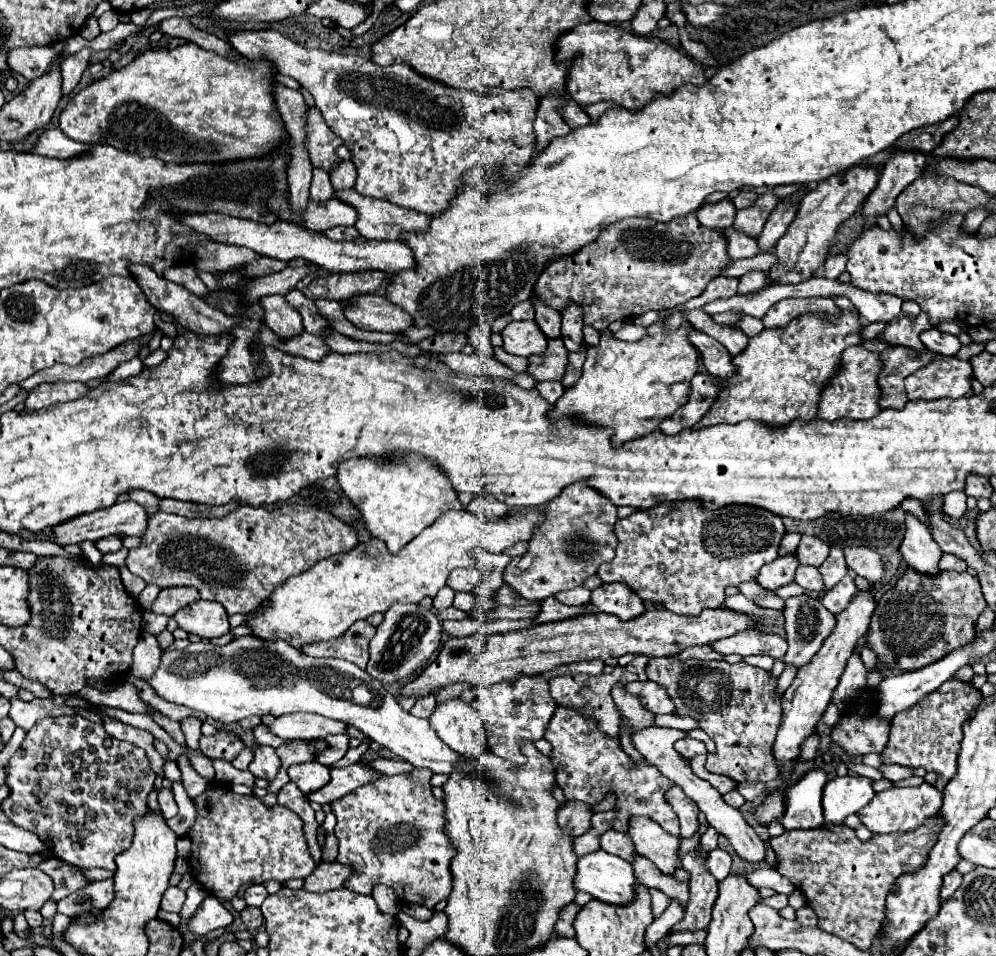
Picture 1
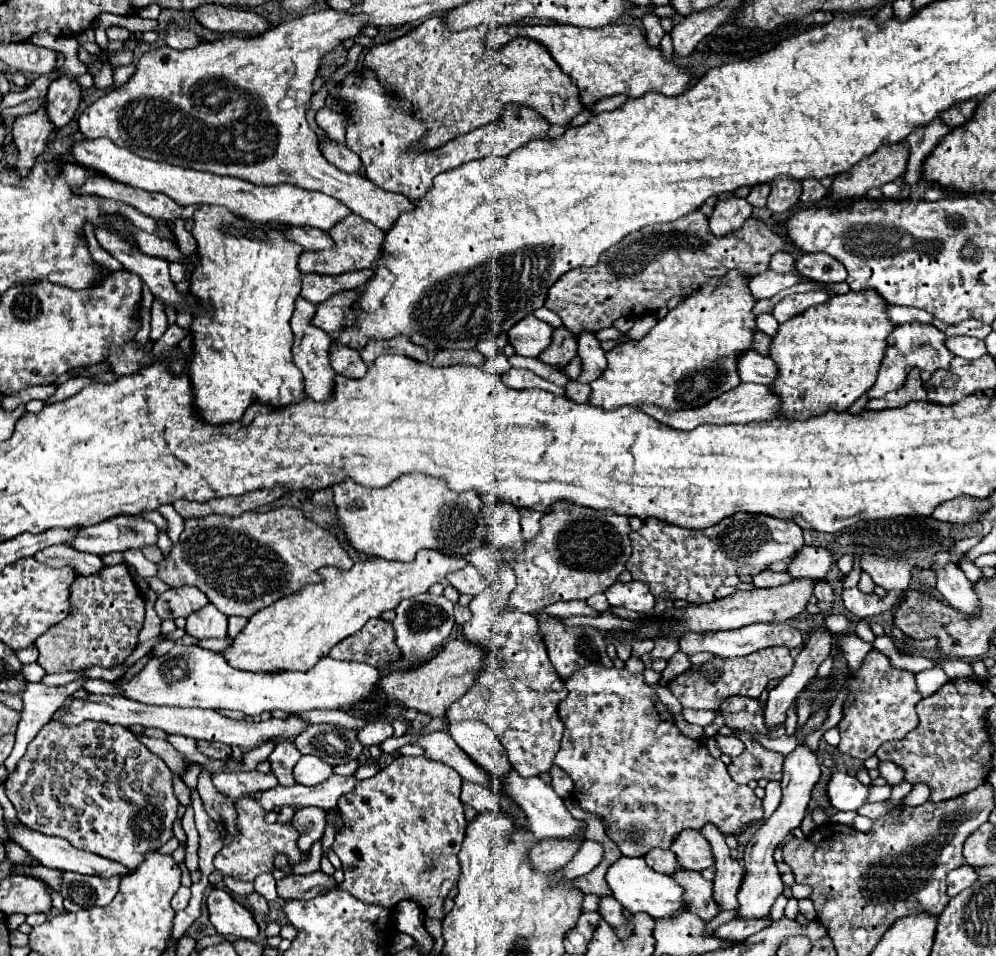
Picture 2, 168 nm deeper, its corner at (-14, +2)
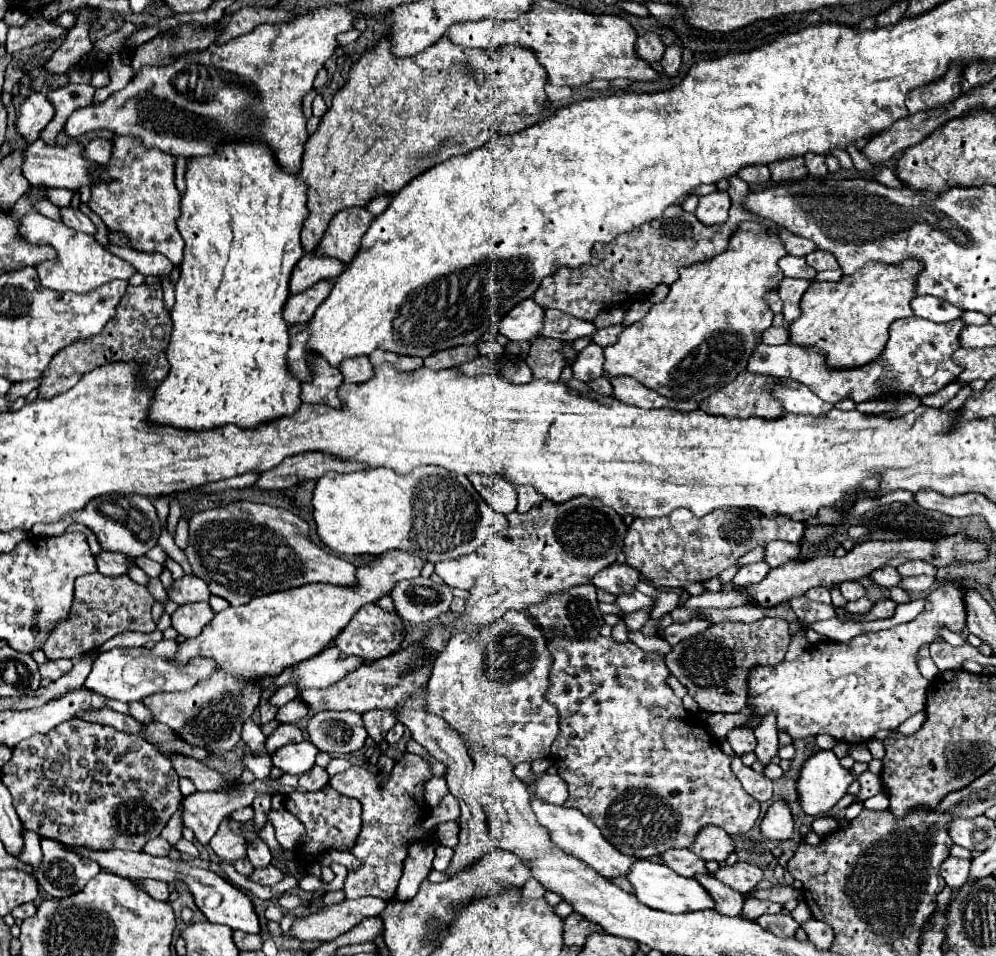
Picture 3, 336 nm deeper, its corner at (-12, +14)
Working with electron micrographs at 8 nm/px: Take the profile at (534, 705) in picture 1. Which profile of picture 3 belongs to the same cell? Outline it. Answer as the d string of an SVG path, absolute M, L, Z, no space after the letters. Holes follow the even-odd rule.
M510 612L506 616L502 616L500 620L480 628L476 634L468 634L464 630L456 630L456 634L448 640L446 648L436 656L434 660L434 670L432 670L432 678L428 682L428 696L426 696L426 710L428 712L434 712L438 716L442 716L452 728L456 728L462 736L464 736L464 742L470 744L470 742L482 742L488 750L492 752L498 752L502 756L506 756L512 764L520 764L520 762L534 762L538 758L548 758L550 756L550 746L556 738L556 734L560 732L558 728L558 710L554 704L550 704L544 694L548 692L548 686L552 686L550 682L550 668L552 668L552 656L548 654L548 648L546 648L546 638L542 636L542 630L538 624L534 624L534 620L526 614L526 612Z

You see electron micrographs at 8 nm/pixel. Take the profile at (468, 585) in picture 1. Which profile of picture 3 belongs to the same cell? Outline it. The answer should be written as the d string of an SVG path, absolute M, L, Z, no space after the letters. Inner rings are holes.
M466 554L454 560L442 560L436 564L436 574L450 586L450 588L466 588L470 590L476 582L476 578L482 572L482 564L478 560L478 554Z

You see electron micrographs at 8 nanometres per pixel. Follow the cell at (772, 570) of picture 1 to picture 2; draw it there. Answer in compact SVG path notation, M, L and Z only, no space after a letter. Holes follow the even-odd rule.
M762 570L756 576L752 576L752 584L756 588L774 588L780 584L790 582L792 578L786 572L772 572L772 570Z

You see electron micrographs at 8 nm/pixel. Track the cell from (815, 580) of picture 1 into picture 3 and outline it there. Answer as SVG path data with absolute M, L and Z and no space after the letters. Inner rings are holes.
M816 586L816 588L812 588L812 590L808 590L808 594L806 594L810 600L814 600L814 602L830 602L832 598L830 598L830 588L826 588L826 586Z

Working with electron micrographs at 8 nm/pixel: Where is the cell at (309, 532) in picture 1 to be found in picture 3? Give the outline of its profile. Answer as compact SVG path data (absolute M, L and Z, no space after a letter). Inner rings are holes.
M234 502L228 506L218 506L216 510L204 510L200 514L194 514L188 522L188 532L190 532L188 548L184 548L184 554L192 566L192 572L208 584L214 596L226 598L230 606L240 606L256 596L264 596L270 592L288 590L312 582L356 586L354 564L314 544L310 540L310 526L302 518L298 518L296 514L284 508L252 504L252 502Z

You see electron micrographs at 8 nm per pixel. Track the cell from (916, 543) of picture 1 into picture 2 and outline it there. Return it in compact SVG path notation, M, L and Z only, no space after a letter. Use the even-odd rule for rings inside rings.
M938 552L936 554L936 564L932 566L938 574L938 584L936 590L946 598L946 602L966 614L966 616L978 616L980 610L980 600L970 584L970 580L964 576L964 572L952 562L950 552Z

